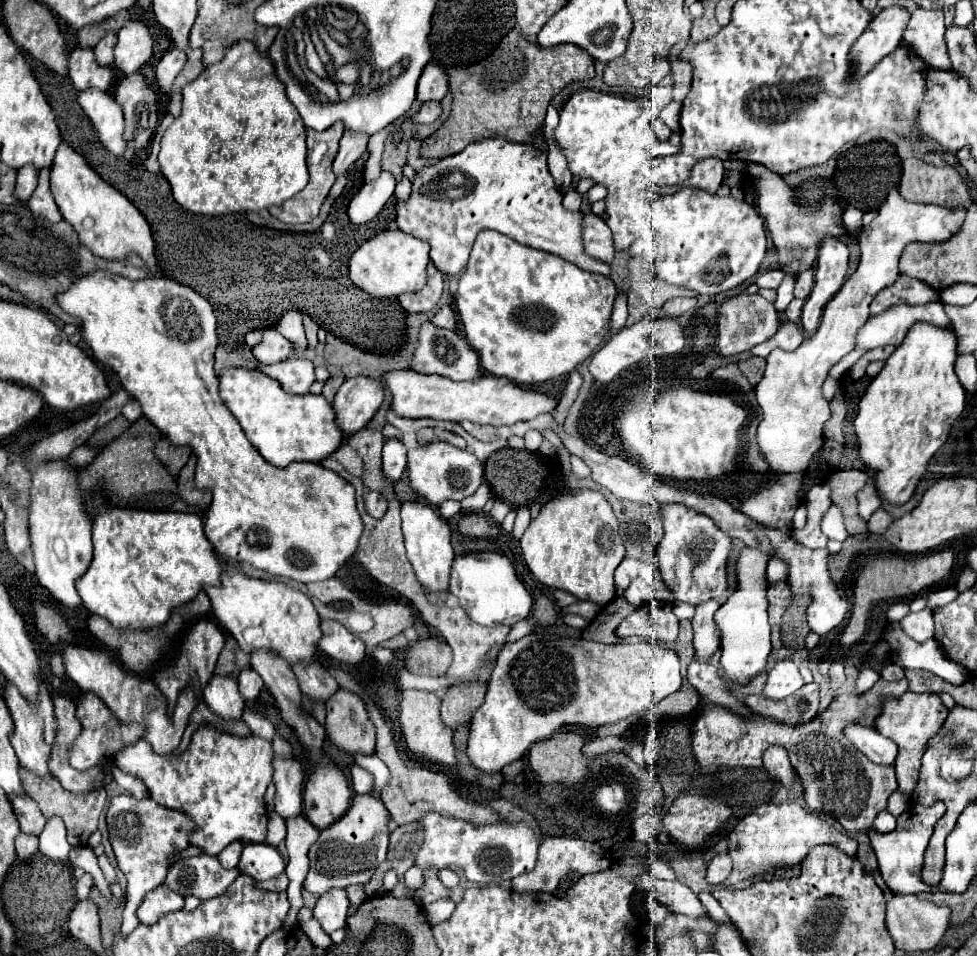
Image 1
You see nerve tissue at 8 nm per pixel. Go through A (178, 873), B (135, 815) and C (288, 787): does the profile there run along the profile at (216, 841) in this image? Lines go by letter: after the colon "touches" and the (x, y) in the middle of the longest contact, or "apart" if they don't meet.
A: touches (210, 854)
B: touches (180, 811)
C: touches (271, 768)

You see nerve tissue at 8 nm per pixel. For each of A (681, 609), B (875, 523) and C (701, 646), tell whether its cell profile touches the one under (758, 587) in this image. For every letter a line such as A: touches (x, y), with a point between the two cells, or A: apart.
A: apart
B: apart
C: touches (717, 626)

